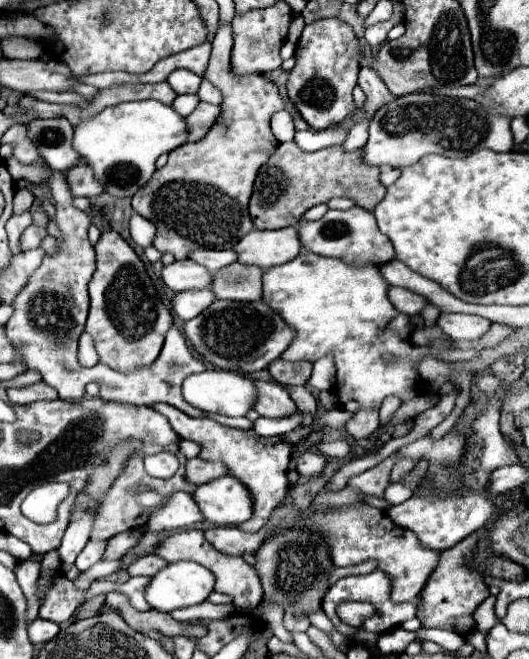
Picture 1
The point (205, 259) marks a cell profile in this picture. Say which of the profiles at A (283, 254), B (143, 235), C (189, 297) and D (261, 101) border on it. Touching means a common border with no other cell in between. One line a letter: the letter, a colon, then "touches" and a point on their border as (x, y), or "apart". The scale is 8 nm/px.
A: touches (236, 254)
B: apart
C: apart
D: touches (210, 248)

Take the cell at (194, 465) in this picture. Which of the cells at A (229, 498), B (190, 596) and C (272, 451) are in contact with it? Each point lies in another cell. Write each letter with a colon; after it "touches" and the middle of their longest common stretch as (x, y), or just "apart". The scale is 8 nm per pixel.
A: touches (213, 480)
B: apart
C: touches (216, 461)

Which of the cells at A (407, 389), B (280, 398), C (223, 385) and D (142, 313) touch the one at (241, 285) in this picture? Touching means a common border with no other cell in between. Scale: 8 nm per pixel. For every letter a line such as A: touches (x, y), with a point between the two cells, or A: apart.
A: touches (262, 284)
B: apart
C: apart
D: apart

